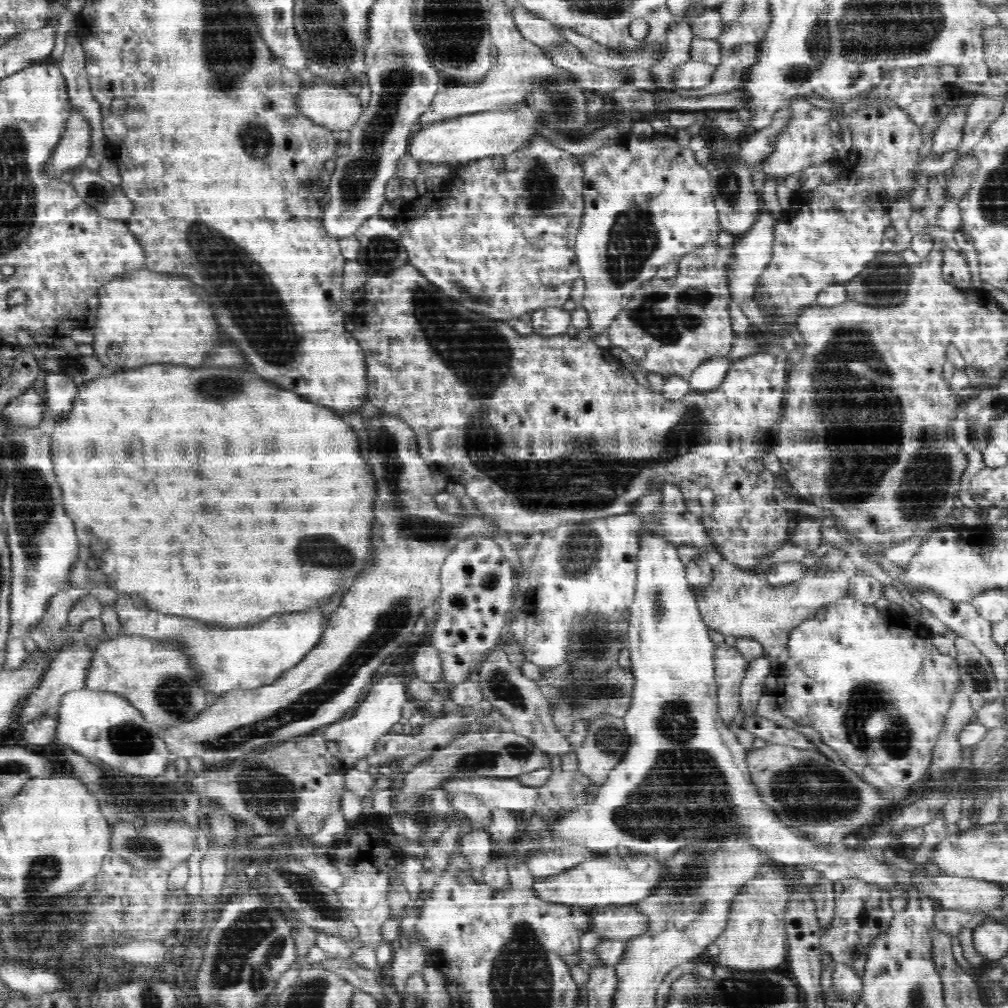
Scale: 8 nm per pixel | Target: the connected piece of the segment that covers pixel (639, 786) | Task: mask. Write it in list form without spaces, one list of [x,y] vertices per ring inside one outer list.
[[[644,536],[643,547],[639,552],[638,579],[636,595],[628,612],[629,629],[627,649],[631,654],[631,669],[635,676],[634,694],[631,704],[624,714],[625,731],[630,740],[620,762],[608,772],[598,785],[594,798],[584,800],[582,806],[556,817],[554,822],[542,830],[522,828],[509,840],[508,846],[496,846],[484,863],[518,864],[530,860],[540,850],[546,848],[564,848],[564,846],[582,845],[597,853],[626,846],[634,853],[656,854],[670,859],[674,852],[700,842],[718,842],[724,844],[732,836],[744,836],[758,854],[780,860],[784,864],[806,864],[814,870],[820,870],[826,878],[860,878],[886,889],[899,886],[900,890],[917,890],[923,896],[932,899],[940,907],[958,909],[961,912],[986,912],[999,908],[999,900],[1004,895],[1000,884],[972,877],[961,877],[946,873],[928,874],[925,870],[904,870],[876,856],[866,854],[860,848],[848,846],[844,840],[834,844],[814,844],[798,828],[786,826],[776,812],[762,800],[758,787],[753,783],[747,763],[746,748],[740,744],[736,734],[721,718],[718,702],[718,683],[713,665],[714,644],[708,635],[708,627],[700,613],[697,596],[690,587],[686,574],[687,563],[679,557],[677,545],[660,538]]]

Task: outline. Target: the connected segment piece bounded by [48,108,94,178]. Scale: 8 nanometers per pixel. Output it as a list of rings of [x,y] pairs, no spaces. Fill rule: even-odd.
[[[71,108],[66,131],[52,156],[48,176],[58,178],[63,171],[82,166],[91,154],[93,137],[93,125],[88,116],[80,109]]]

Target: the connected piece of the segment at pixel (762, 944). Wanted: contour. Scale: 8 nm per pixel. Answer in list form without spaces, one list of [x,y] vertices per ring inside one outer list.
[[[778,874],[754,876],[741,884],[731,898],[724,928],[713,940],[720,953],[716,964],[739,969],[772,969],[787,960],[784,909],[791,884]]]

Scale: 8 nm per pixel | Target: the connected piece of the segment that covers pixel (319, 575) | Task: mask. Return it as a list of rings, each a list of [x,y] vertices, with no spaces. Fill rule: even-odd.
[[[246,363],[244,365],[228,365],[228,366],[206,366],[206,368],[192,368],[189,366],[172,366],[172,364],[150,364],[150,366],[144,366],[144,368],[138,368],[138,370],[128,370],[128,372],[118,372],[118,374],[112,374],[112,376],[106,376],[106,378],[100,378],[100,380],[94,380],[87,386],[78,390],[76,400],[71,406],[72,414],[68,416],[68,420],[64,424],[58,424],[54,426],[54,434],[51,435],[51,446],[54,450],[54,471],[58,474],[58,480],[62,484],[64,490],[64,500],[68,504],[68,512],[70,516],[74,518],[76,522],[76,530],[78,530],[78,536],[82,536],[82,542],[88,546],[98,546],[98,562],[100,568],[110,572],[112,578],[116,580],[113,582],[116,591],[120,591],[122,595],[131,595],[140,592],[140,596],[144,596],[147,604],[151,609],[160,610],[160,612],[170,612],[170,614],[180,614],[180,616],[190,616],[190,618],[198,618],[198,620],[206,622],[214,622],[214,624],[222,624],[222,626],[246,626],[246,624],[256,624],[256,622],[262,622],[264,618],[268,616],[284,615],[294,613],[306,612],[306,610],[316,610],[322,608],[320,604],[324,604],[324,600],[330,600],[332,596],[340,589],[344,588],[348,590],[352,585],[356,584],[357,580],[366,571],[370,571],[378,564],[379,556],[376,553],[376,546],[374,546],[374,522],[376,522],[376,500],[378,500],[378,484],[376,484],[376,478],[372,474],[372,466],[362,460],[360,456],[360,434],[350,426],[347,418],[344,418],[344,414],[336,411],[334,407],[326,406],[326,404],[320,404],[318,402],[312,402],[292,390],[284,390],[272,381],[260,377],[254,372],[251,366]],[[124,414],[130,416],[130,422],[124,422]],[[114,424],[132,424],[134,430],[122,430],[122,428],[116,428]]]

